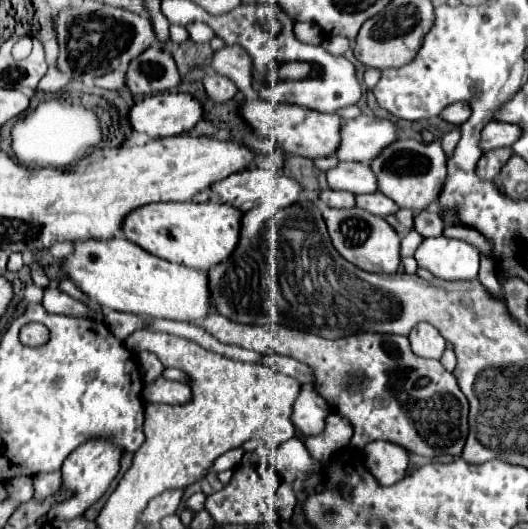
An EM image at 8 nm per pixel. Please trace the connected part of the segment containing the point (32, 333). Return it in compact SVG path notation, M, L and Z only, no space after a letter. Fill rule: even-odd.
M29 323L29 325L25 325L25 327L21 329L19 337L21 337L21 343L23 343L23 345L35 347L35 345L45 343L45 341L49 339L49 333L47 333L47 329L45 329L43 325L39 325L39 323Z

